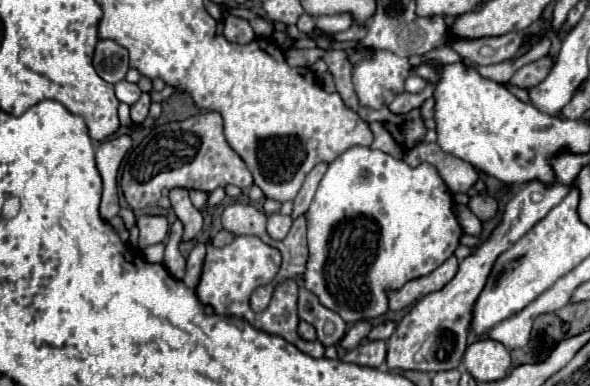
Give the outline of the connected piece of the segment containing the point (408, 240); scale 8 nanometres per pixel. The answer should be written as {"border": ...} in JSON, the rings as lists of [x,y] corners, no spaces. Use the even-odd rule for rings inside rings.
{"border":[[[354,145],[344,151],[336,161],[330,163],[330,167],[326,163],[318,163],[308,173],[298,197],[294,199],[292,211],[292,219],[298,219],[308,211],[310,255],[306,263],[304,285],[318,295],[324,307],[336,311],[346,323],[382,317],[388,311],[390,293],[404,287],[404,283],[418,279],[420,275],[432,273],[460,247],[460,237],[464,231],[456,219],[452,201],[452,191],[430,163],[410,167],[402,159],[362,145]]]}

